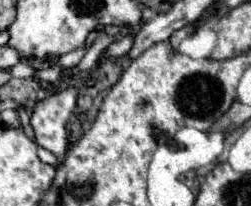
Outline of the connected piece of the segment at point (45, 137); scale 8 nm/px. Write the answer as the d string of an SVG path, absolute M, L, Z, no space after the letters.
M67 88L43 102L37 102L31 116L31 126L37 136L37 144L55 156L63 156L69 144L67 122L75 108L77 90Z

